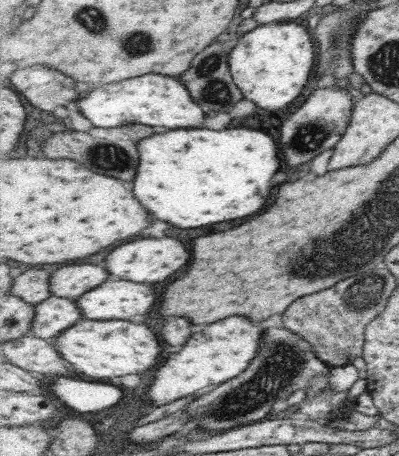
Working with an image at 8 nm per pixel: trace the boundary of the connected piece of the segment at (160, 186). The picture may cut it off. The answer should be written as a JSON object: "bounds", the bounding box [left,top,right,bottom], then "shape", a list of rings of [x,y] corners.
{"bounds":[133,129,281,229],"shape":[[[171,129],[139,141],[141,163],[133,181],[135,197],[147,205],[147,211],[159,219],[181,229],[195,229],[213,223],[233,221],[261,211],[271,199],[271,179],[279,173],[281,159],[277,143],[257,129]]]}

